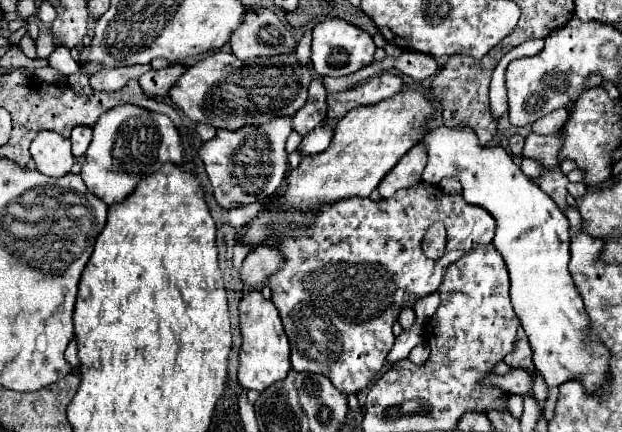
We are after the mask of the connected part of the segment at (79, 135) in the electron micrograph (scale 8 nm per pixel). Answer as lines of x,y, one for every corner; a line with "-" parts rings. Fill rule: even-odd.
75,127
73,133
71,133
71,145
73,145
73,155
75,157
81,157
85,155
89,143
91,143
91,135
93,135
93,129
91,127

